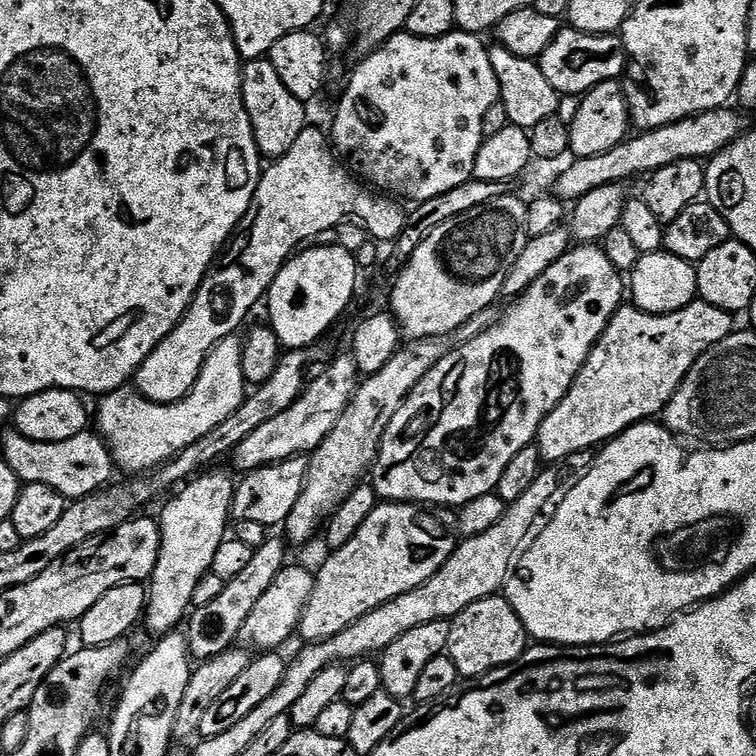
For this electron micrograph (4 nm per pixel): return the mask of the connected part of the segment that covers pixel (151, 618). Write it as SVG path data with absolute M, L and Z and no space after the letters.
M205 471L189 479L171 497L173 500L165 506L164 513L158 516L160 553L150 577L146 605L146 625L155 634L167 634L181 627L192 608L194 589L198 582L202 582L204 575L212 570L214 554L226 539L227 532L224 531L227 528L229 531L236 484L226 473L212 471Z

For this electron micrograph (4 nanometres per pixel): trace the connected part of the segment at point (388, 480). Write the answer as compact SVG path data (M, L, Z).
M582 244L579 246L569 247L569 250L566 254L562 254L562 258L558 258L558 262L554 262L554 266L550 266L550 270L546 270L546 274L542 274L542 278L538 278L538 282L534 282L534 286L530 286L528 289L524 291L524 295L519 297L515 301L516 308L512 308L509 312L505 311L503 315L501 315L500 320L495 324L493 328L490 330L486 330L482 334L478 334L478 338L474 338L470 342L466 342L465 344L461 344L459 348L453 350L449 356L444 356L442 358L442 362L438 362L438 366L434 366L434 370L430 370L425 376L422 378L422 382L418 382L418 386L414 386L414 390L410 395L406 397L400 403L400 409L398 410L398 414L394 414L394 418L390 418L390 426L386 426L386 430L384 431L384 436L380 440L380 449L378 450L378 454L376 455L376 460L371 466L370 469L370 483L372 488L376 491L377 497L381 501L384 502L395 502L397 504L418 504L421 506L436 506L432 504L449 504L453 510L459 509L466 502L474 502L474 498L482 498L486 494L490 494L491 492L495 492L496 487L498 486L498 478L502 478L502 470L506 470L506 466L510 466L510 458L514 458L514 454L518 454L518 450L522 450L527 446L527 444L533 443L536 438L536 431L540 429L542 426L542 422L545 418L548 417L549 414L554 410L554 406L558 406L558 402L562 402L562 398L568 393L570 390L570 386L574 382L574 378L580 373L582 370L582 366L586 362L586 358L590 354L590 350L595 346L598 342L598 338L603 332L606 330L606 326L610 322L610 318L614 313L621 308L621 306L625 303L626 300L626 280L625 277L619 272L618 269L615 268L614 265L610 262L608 258L606 258L606 254L604 253L603 247L594 245L594 244Z

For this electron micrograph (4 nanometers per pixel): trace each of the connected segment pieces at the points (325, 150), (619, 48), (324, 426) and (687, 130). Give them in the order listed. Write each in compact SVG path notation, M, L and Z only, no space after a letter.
M315 126L304 128L302 134L298 134L298 138L294 141L294 146L290 146L290 150L286 150L285 155L271 161L261 171L260 181L254 190L254 198L242 222L238 222L236 231L224 245L212 267L208 269L190 306L184 311L183 318L176 323L172 333L148 355L146 362L142 362L134 377L135 391L155 404L173 404L186 398L194 382L198 382L198 374L202 374L202 366L213 350L226 337L236 336L245 327L244 319L251 314L252 307L259 300L261 303L267 297L268 287L297 249L315 241L318 234L333 231L343 220L350 219L359 220L364 224L373 241L395 242L402 234L406 215L405 209L402 210L399 206L401 207L395 199L387 195L373 194L353 173L348 171L338 159L325 129L323 132Z
M564 26L554 42L550 42L550 46L546 46L546 50L538 57L538 63L542 74L546 74L546 82L550 82L550 86L554 86L561 96L581 97L602 82L619 81L625 75L630 61L619 35L591 36L588 32Z
M351 354L337 355L325 366L324 372L310 381L288 410L276 418L270 418L246 437L231 453L230 460L236 463L240 474L247 474L256 468L288 460L291 456L312 453L326 438L326 434L334 430L334 422L338 422L361 383L362 374L356 368Z
M732 106L715 108L698 116L679 120L676 124L667 124L649 132L641 131L614 146L614 150L606 150L606 154L577 158L574 166L558 178L554 187L555 195L565 202L575 202L590 194L590 190L598 190L602 186L611 184L624 184L635 176L647 177L653 172L662 170L662 166L670 166L670 162L707 161L717 152L732 145L746 131L746 123L744 124L743 118L739 116L741 113L733 108Z

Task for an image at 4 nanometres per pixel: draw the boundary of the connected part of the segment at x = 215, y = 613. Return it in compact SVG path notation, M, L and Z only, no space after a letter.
M269 535L268 539L262 542L262 546L253 551L250 563L239 572L238 578L225 583L222 594L218 594L218 598L214 598L214 602L201 608L191 609L186 620L186 635L188 655L192 657L193 661L199 662L214 658L239 641L242 626L246 622L246 618L250 618L250 613L253 612L254 605L258 603L258 598L262 598L262 594L266 594L266 590L270 590L274 578L278 578L280 571L289 563L288 551L290 548L283 535Z

